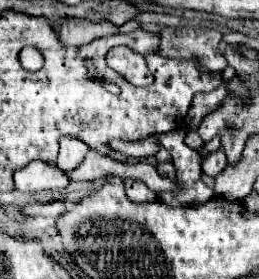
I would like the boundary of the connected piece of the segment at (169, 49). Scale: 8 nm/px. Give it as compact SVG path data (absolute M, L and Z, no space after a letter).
M165 27L161 31L161 53L167 57L179 57L179 59L197 57L205 71L219 73L227 67L227 61L219 51L219 41L221 41L221 33L217 33L215 29Z

